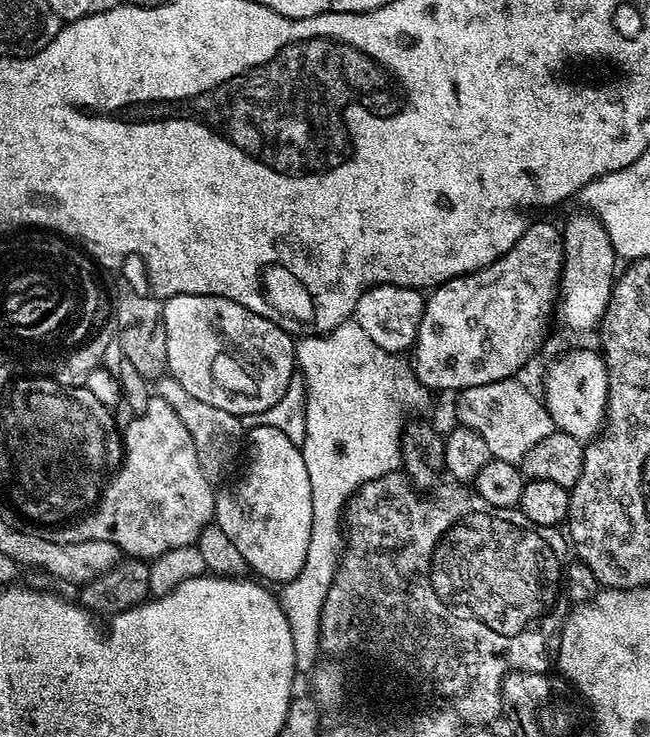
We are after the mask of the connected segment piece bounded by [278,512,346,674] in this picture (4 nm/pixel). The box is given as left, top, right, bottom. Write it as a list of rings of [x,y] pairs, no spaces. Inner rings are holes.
[[[312,512],[310,526],[310,546],[306,546],[306,562],[294,579],[279,589],[278,599],[290,622],[290,638],[294,638],[294,662],[300,674],[311,673],[318,663],[320,651],[320,623],[322,606],[333,582],[336,567],[340,564],[340,553],[345,545],[345,531],[341,524],[342,516],[332,516],[332,512]]]

